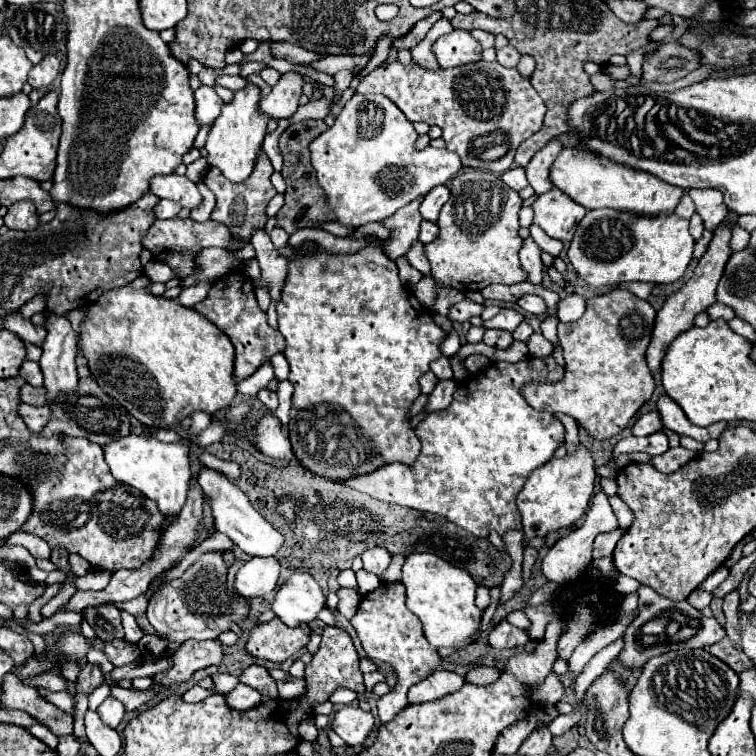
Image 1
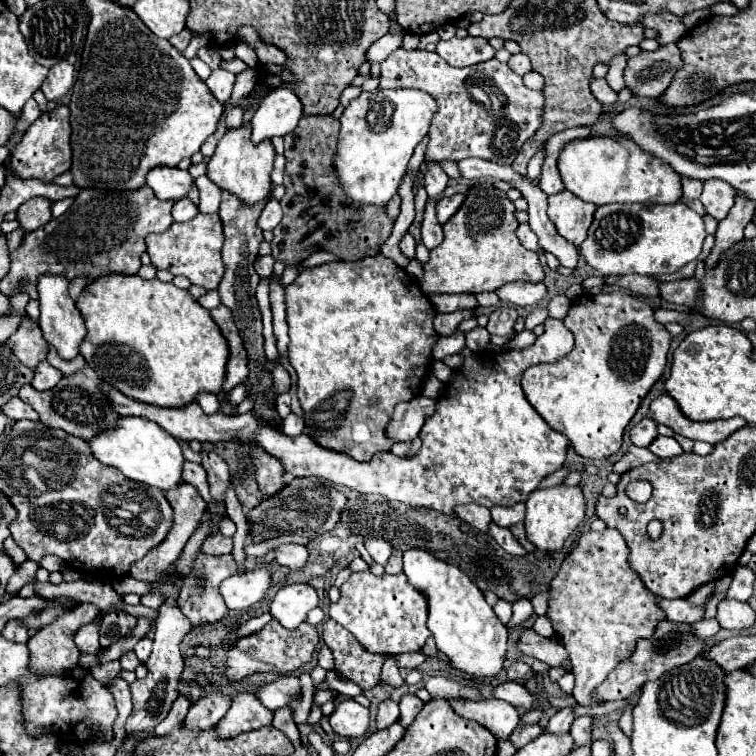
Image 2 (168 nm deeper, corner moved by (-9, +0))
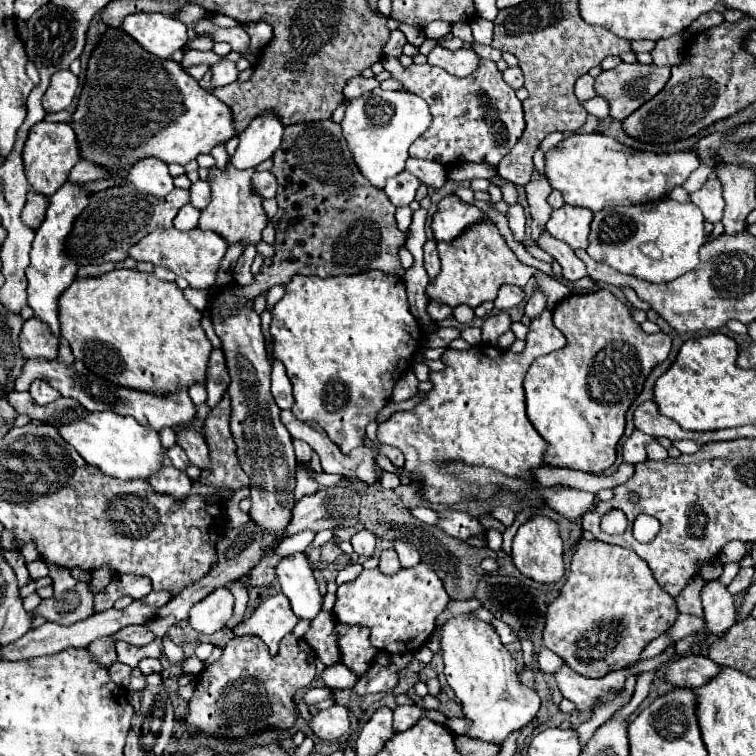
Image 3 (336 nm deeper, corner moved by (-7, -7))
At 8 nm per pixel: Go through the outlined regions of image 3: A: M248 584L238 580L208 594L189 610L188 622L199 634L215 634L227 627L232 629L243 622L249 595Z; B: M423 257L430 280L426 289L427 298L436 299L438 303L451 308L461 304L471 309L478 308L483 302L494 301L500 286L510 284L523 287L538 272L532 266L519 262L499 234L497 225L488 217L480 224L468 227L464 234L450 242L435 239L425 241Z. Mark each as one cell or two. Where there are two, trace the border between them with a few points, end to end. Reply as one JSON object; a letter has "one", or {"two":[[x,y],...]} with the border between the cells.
{"A":{"two":[[228,587],[233,596],[233,609],[232,614],[225,622],[226,626]]},"B":{"two":[[437,241],[435,247],[440,269],[438,274],[430,281]]}}

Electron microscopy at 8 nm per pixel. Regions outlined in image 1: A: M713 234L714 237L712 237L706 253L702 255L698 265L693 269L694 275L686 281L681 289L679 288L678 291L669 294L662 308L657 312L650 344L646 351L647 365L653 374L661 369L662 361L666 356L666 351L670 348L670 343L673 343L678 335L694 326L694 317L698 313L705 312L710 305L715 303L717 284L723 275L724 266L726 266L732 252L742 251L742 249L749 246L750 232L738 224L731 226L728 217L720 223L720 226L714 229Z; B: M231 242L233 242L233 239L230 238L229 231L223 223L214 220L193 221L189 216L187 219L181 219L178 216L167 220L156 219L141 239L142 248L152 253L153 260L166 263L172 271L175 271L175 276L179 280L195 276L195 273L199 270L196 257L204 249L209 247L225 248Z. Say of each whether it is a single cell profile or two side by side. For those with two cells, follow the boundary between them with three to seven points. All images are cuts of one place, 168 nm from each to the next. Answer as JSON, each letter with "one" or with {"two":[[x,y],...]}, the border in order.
{"A":{"two":[[733,226],[729,241],[729,247],[733,251]]},"B":"one"}

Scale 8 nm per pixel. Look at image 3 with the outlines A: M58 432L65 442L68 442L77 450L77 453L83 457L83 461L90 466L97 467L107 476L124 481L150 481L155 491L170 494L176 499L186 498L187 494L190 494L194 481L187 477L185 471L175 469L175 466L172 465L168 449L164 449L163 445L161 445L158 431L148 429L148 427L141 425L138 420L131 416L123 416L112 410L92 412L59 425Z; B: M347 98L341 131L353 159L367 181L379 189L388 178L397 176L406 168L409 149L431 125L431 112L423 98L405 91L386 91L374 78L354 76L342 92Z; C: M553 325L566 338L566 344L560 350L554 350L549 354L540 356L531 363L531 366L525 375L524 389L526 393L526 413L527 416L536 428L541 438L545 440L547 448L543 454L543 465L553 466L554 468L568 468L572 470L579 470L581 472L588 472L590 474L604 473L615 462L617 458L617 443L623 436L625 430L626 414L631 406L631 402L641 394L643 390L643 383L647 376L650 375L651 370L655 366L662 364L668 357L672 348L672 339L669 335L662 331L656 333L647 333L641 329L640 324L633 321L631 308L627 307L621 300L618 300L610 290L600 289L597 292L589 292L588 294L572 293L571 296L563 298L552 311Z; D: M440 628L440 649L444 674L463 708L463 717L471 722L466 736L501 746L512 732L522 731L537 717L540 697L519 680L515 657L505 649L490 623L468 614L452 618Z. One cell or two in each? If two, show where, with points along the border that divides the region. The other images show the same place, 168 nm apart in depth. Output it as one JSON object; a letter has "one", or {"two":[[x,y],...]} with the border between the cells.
{"A":{"two":[[163,448],[161,452],[161,467],[150,480]]},"B":{"two":[[379,87],[371,88],[361,95],[352,97],[348,101]]},"C":"one","D":"one"}

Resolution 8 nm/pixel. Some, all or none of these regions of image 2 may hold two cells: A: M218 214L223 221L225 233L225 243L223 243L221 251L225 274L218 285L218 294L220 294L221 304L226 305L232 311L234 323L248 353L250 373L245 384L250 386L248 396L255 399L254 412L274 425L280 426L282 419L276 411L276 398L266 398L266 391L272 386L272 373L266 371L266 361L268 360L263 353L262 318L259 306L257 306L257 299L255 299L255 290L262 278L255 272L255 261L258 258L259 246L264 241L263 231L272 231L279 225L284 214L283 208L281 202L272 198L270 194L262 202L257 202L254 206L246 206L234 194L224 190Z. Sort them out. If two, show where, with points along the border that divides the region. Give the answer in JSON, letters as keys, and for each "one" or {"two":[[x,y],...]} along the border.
{"A":{"two":[[272,198],[262,208],[257,219],[257,224],[263,230]]}}

